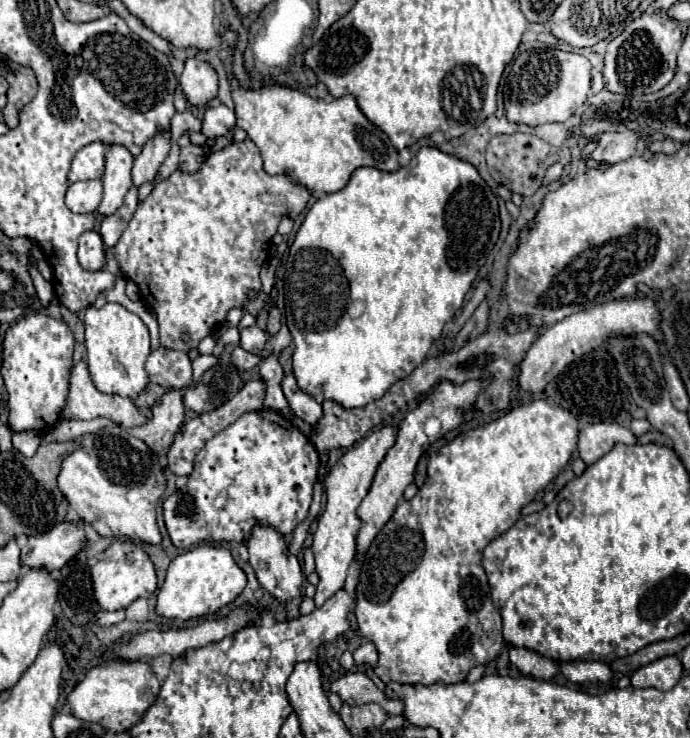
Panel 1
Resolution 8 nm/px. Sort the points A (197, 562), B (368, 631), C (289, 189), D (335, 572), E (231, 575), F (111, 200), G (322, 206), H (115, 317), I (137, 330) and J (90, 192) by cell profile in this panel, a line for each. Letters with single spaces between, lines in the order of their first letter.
A E
B
C
D
F
G
H I
J

